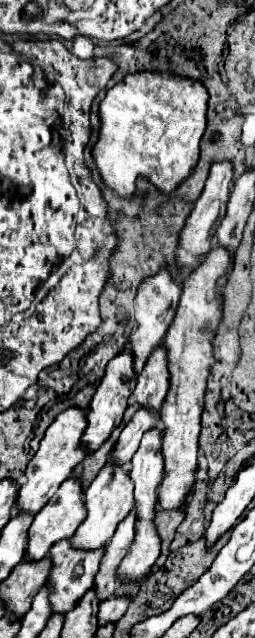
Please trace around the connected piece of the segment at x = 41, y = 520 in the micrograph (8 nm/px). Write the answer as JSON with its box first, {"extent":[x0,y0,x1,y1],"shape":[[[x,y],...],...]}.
{"extent":[24,478,86,562],"shape":[[[68,478],[66,482],[62,482],[62,486],[58,488],[58,492],[48,500],[48,504],[34,516],[30,528],[28,528],[28,546],[24,550],[24,560],[26,562],[36,562],[42,560],[44,556],[48,556],[48,548],[52,548],[52,544],[70,538],[76,528],[80,526],[80,522],[86,516],[86,508],[84,508],[84,500],[82,500],[82,488],[80,482],[76,478]]]}

